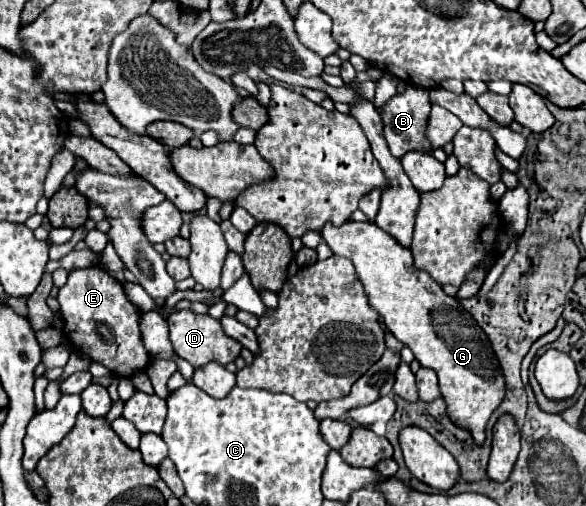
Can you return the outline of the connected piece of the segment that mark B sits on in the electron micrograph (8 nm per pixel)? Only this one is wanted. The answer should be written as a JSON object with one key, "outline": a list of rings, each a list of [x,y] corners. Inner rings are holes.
{"outline":[[[407,85],[403,93],[397,93],[393,95],[381,109],[379,109],[379,115],[381,115],[381,121],[383,121],[383,135],[385,135],[385,141],[389,145],[389,151],[401,159],[407,151],[431,151],[427,139],[425,139],[425,127],[427,127],[427,117],[429,117],[429,111],[431,111],[431,103],[429,103],[429,91],[423,89],[423,87],[413,87],[413,85]]]}

